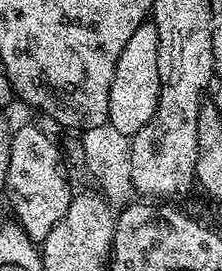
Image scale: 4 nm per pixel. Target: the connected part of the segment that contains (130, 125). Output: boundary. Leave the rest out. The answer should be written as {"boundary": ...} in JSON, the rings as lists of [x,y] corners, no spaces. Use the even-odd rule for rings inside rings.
{"boundary":[[[146,22],[131,34],[119,62],[115,62],[115,78],[111,78],[111,98],[109,99],[109,123],[120,134],[133,137],[151,122],[159,102],[159,30],[152,22]]]}

